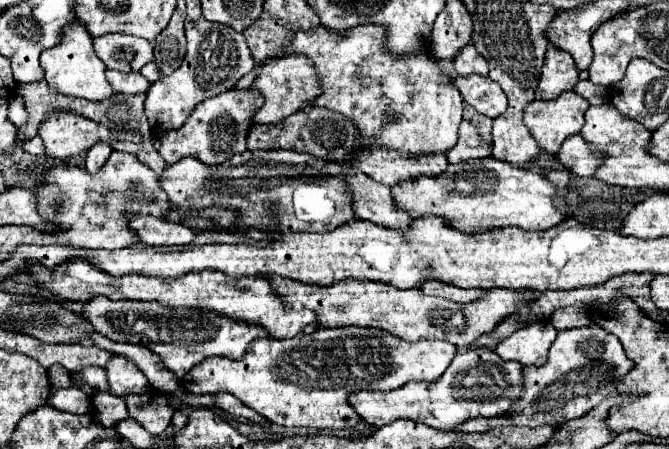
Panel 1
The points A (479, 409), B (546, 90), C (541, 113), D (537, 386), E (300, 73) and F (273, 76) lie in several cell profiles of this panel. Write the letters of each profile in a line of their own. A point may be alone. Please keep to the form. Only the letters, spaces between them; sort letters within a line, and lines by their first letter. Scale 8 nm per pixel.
A
B
C
D
E F

